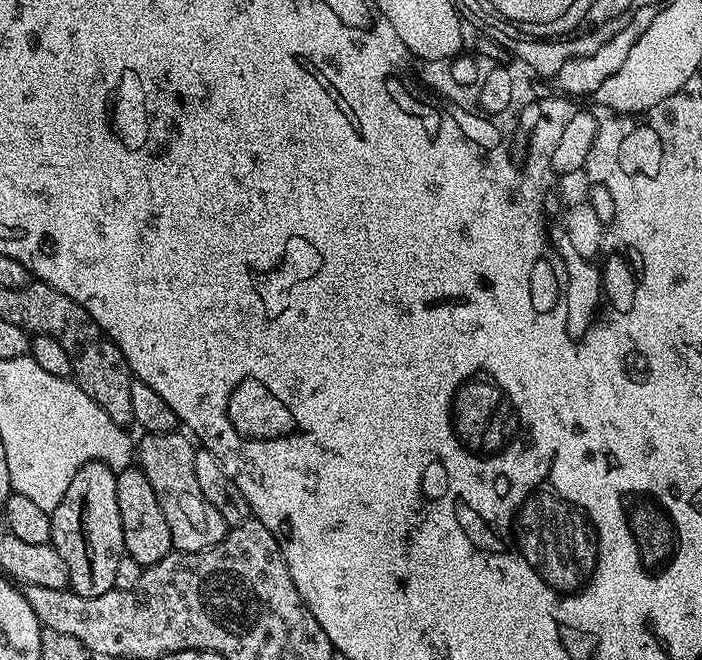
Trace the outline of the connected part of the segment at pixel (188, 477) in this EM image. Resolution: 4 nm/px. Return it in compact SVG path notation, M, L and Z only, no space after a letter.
M179 431L141 435L141 440L138 440L138 467L146 474L150 486L154 486L158 506L162 506L162 514L166 514L173 549L177 552L201 552L224 541L229 527L222 514L218 514L218 510L214 510L214 506L202 498L198 477L194 474L197 449L187 435L180 435Z

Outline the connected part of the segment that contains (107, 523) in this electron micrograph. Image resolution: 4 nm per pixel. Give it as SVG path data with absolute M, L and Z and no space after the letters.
M92 460L83 464L74 474L74 482L66 490L62 502L50 514L52 517L53 548L62 556L68 571L68 588L86 598L98 598L102 594L114 589L114 573L118 562L125 556L124 539L122 538L122 518L118 514L118 486L116 485L116 472L101 460Z

